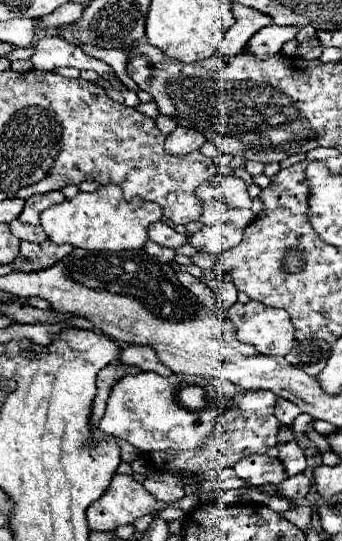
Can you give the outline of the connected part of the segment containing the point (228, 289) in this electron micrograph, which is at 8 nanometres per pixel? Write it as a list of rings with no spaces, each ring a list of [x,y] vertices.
[[[220,282],[216,294],[220,296],[222,310],[228,310],[238,300],[238,290],[236,290],[236,286],[232,282]]]

